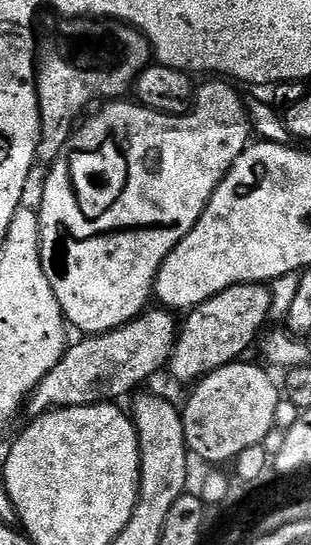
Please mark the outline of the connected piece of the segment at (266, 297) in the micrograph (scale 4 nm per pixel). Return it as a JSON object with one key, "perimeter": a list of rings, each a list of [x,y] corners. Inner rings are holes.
{"perimeter":[[[258,282],[225,288],[217,296],[205,300],[182,319],[179,339],[171,353],[169,371],[179,382],[198,383],[217,368],[238,362],[260,337],[259,329],[271,318],[271,291]]]}

